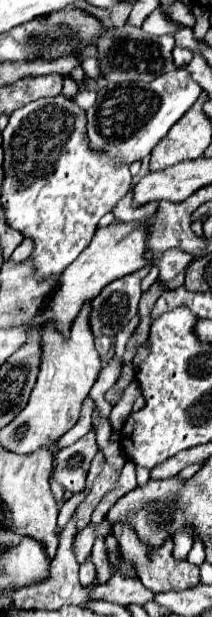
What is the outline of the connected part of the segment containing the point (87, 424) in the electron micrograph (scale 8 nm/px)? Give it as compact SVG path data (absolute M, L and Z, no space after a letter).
M87 396L83 403L79 421L58 440L53 451L53 457L56 456L60 449L72 445L91 430L93 407L93 400L90 396Z

